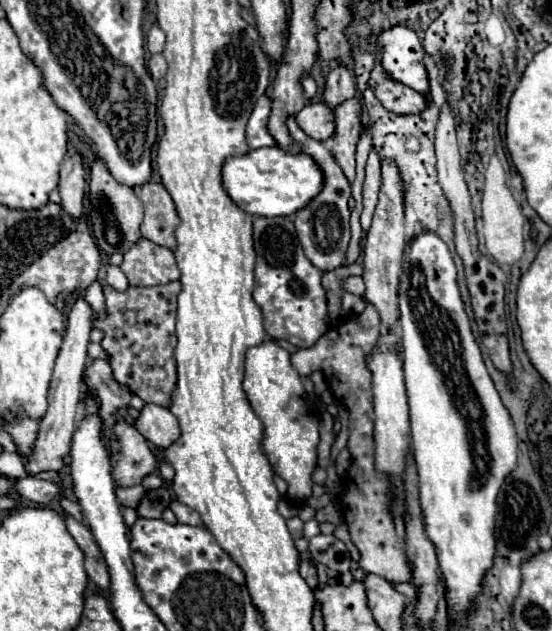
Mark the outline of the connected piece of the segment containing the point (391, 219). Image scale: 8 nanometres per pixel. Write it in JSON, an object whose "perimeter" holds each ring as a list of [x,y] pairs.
{"perimeter":[[[382,162],[382,186],[380,198],[374,210],[372,226],[368,230],[368,242],[364,248],[362,260],[362,278],[366,284],[368,302],[372,302],[378,312],[380,320],[386,328],[396,328],[398,320],[398,278],[402,272],[402,252],[404,252],[404,198],[400,198],[400,174],[396,174],[396,166],[392,162]]]}

